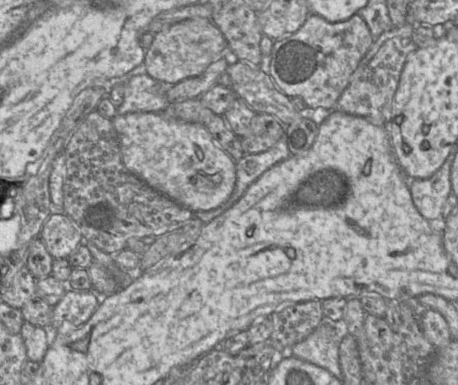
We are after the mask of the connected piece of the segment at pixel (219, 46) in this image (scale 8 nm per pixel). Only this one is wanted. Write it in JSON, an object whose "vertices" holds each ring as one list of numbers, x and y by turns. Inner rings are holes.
{"vertices":[[202,17,175,23,158,32,145,54,145,72,163,84,175,84,184,79,201,75,212,63,226,55,227,41,220,28]]}

